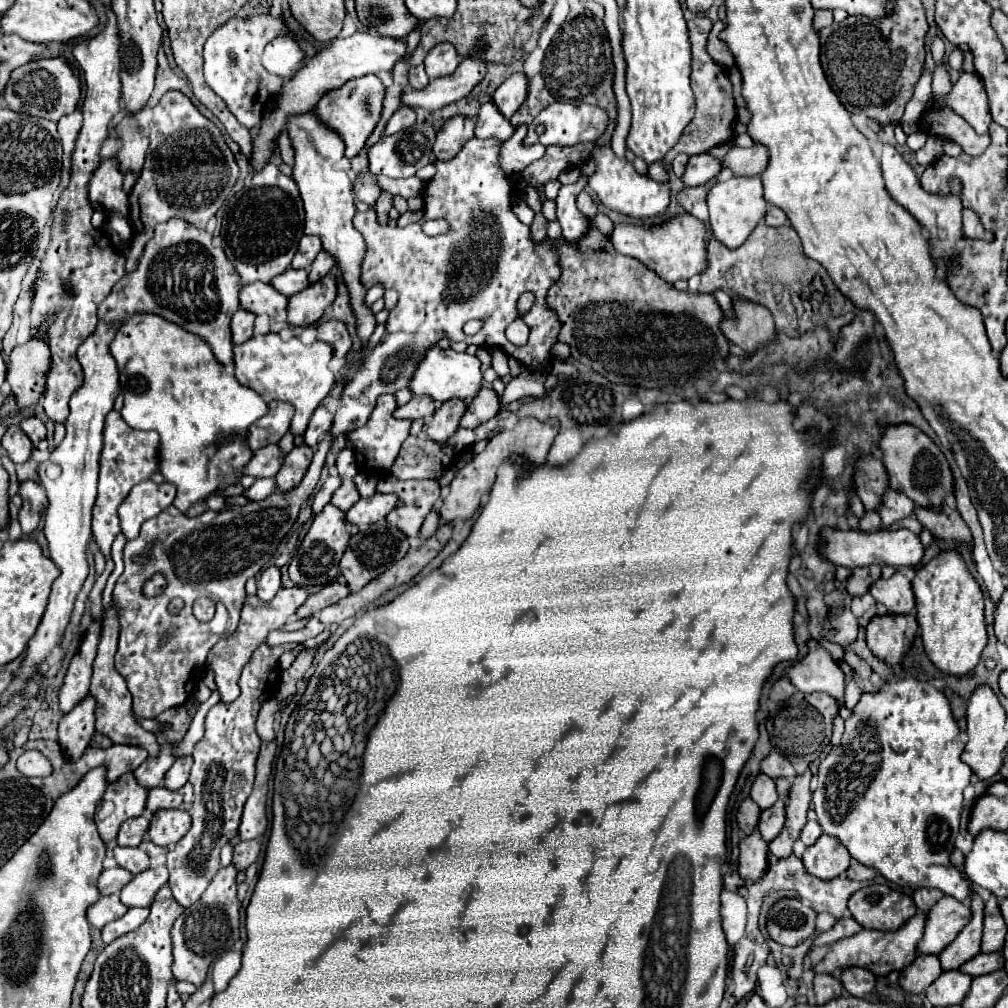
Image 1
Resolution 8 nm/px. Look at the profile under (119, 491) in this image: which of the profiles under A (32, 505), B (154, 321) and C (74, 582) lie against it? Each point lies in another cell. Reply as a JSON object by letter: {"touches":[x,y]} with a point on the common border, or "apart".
{"A":"apart","B":{"touches":[144,430]},"C":{"touches":[99,469]}}

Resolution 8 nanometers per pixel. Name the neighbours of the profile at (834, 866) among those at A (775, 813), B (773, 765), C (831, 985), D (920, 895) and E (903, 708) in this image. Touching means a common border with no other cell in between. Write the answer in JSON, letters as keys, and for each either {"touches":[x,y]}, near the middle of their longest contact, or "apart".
{"A":"apart","B":"apart","C":"apart","D":"apart","E":{"touches":[840,842]}}

